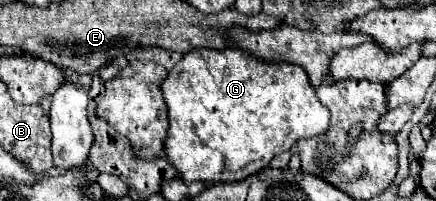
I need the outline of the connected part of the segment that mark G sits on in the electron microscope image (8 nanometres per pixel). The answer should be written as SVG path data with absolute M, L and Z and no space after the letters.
M234 46L226 50L198 48L184 54L162 82L162 92L170 110L170 130L164 142L164 152L184 182L206 180L214 184L244 180L266 168L274 156L290 150L300 138L324 134L330 120L328 108L318 100L302 66L288 62L260 62Z

